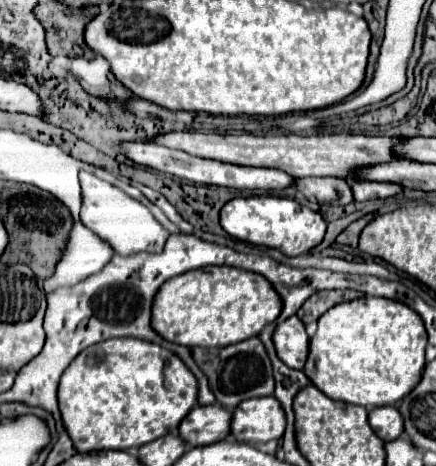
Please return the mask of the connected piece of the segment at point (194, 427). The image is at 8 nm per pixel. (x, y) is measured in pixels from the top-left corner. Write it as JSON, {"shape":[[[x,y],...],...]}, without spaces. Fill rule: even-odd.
{"shape":[[[198,405],[180,425],[180,437],[192,447],[210,445],[230,435],[230,423],[232,413],[222,405]]]}

